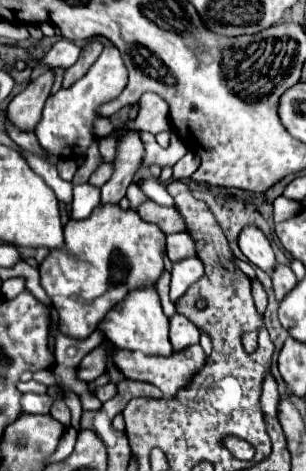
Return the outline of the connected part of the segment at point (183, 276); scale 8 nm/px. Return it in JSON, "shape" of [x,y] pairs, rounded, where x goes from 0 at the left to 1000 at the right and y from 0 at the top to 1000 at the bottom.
{"shape":[[[601,550],[575,558],[562,571],[562,601],[556,601],[556,639],[575,643],[654,588],[667,588],[667,558],[634,550]]]}

